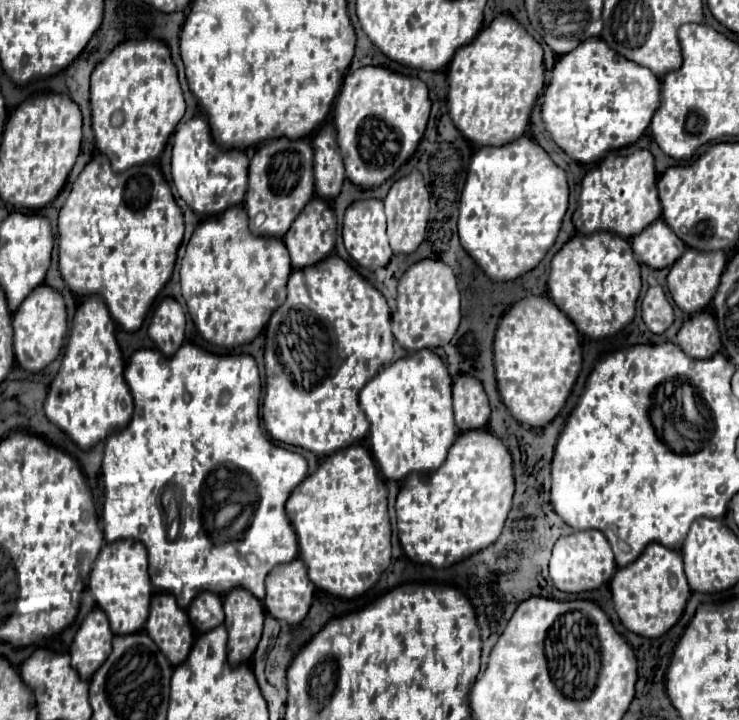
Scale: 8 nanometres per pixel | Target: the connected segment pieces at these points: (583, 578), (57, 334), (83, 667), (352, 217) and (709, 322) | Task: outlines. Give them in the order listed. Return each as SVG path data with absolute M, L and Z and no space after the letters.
M586 529L586 531L576 531L572 535L560 537L552 549L550 557L550 577L554 585L560 591L566 593L580 593L580 591L590 591L598 589L604 581L610 579L610 575L616 571L616 561L610 549L608 539L598 531L598 529Z
M38 285L12 313L12 327L14 327L14 353L16 361L26 371L42 371L48 363L52 363L60 349L66 335L66 305L64 297L50 285Z
M100 607L92 609L84 617L70 645L72 667L82 675L82 679L90 679L94 671L106 661L106 655L110 655L112 637L114 635L110 631L106 613Z
M362 199L354 201L344 215L344 229L342 229L344 245L350 257L368 269L384 267L388 265L392 257L392 249L388 245L388 235L386 235L386 215L384 215L384 203L380 199Z
M708 311L694 313L686 319L676 335L676 343L694 359L708 359L722 347L718 327Z

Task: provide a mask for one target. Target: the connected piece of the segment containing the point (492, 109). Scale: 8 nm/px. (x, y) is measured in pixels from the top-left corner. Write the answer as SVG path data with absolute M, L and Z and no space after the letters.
M500 13L490 25L486 25L468 45L460 47L446 69L448 75L448 109L450 119L466 135L468 141L482 145L502 145L518 139L528 125L530 111L544 89L544 61L542 45L518 23L510 13Z

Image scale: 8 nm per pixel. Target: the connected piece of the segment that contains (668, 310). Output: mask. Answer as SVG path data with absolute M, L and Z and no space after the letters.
M652 285L642 299L642 319L652 333L664 333L674 321L674 309L660 285Z

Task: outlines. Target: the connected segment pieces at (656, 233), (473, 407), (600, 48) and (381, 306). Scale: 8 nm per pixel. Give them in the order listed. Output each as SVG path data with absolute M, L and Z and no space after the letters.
M660 217L632 237L632 249L640 261L654 269L662 269L672 265L686 251L686 245Z
M458 375L454 379L452 395L454 395L454 419L460 431L486 427L490 417L490 405L480 379L472 375Z
M590 37L556 61L552 69L552 79L544 91L542 119L546 131L552 135L556 145L562 147L574 161L594 163L600 161L606 151L638 141L640 135L650 125L650 119L658 107L658 99L660 79L648 67L642 67L626 57L620 57L600 37Z
M332 253L314 267L294 269L288 279L288 297L266 325L266 395L262 409L266 431L276 441L304 447L318 457L362 441L370 425L358 403L358 393L392 361L392 345L390 309L384 295L342 257Z

